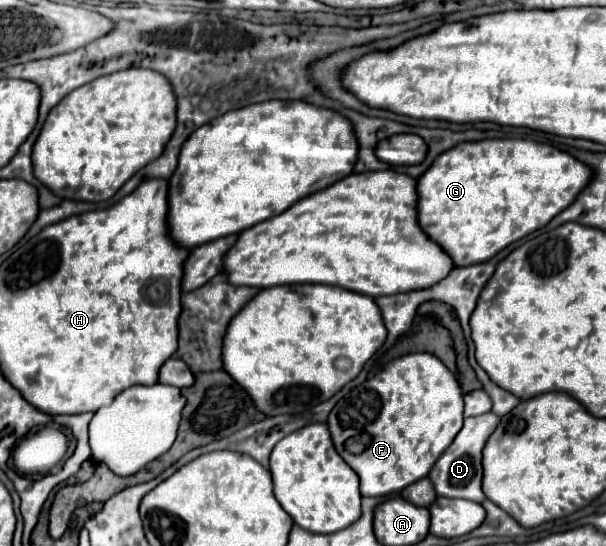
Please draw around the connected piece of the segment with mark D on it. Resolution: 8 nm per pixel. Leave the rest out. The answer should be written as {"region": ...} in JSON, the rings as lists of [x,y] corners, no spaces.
{"region":[[[487,412],[483,416],[473,416],[473,418],[465,418],[463,428],[459,430],[459,434],[455,436],[453,444],[439,456],[439,460],[435,462],[435,466],[429,472],[429,480],[433,482],[435,490],[439,496],[447,496],[447,498],[465,498],[465,500],[473,500],[473,502],[483,502],[485,494],[481,490],[481,450],[487,442],[487,438],[491,436],[491,432],[497,428],[499,416],[493,412]]]}

